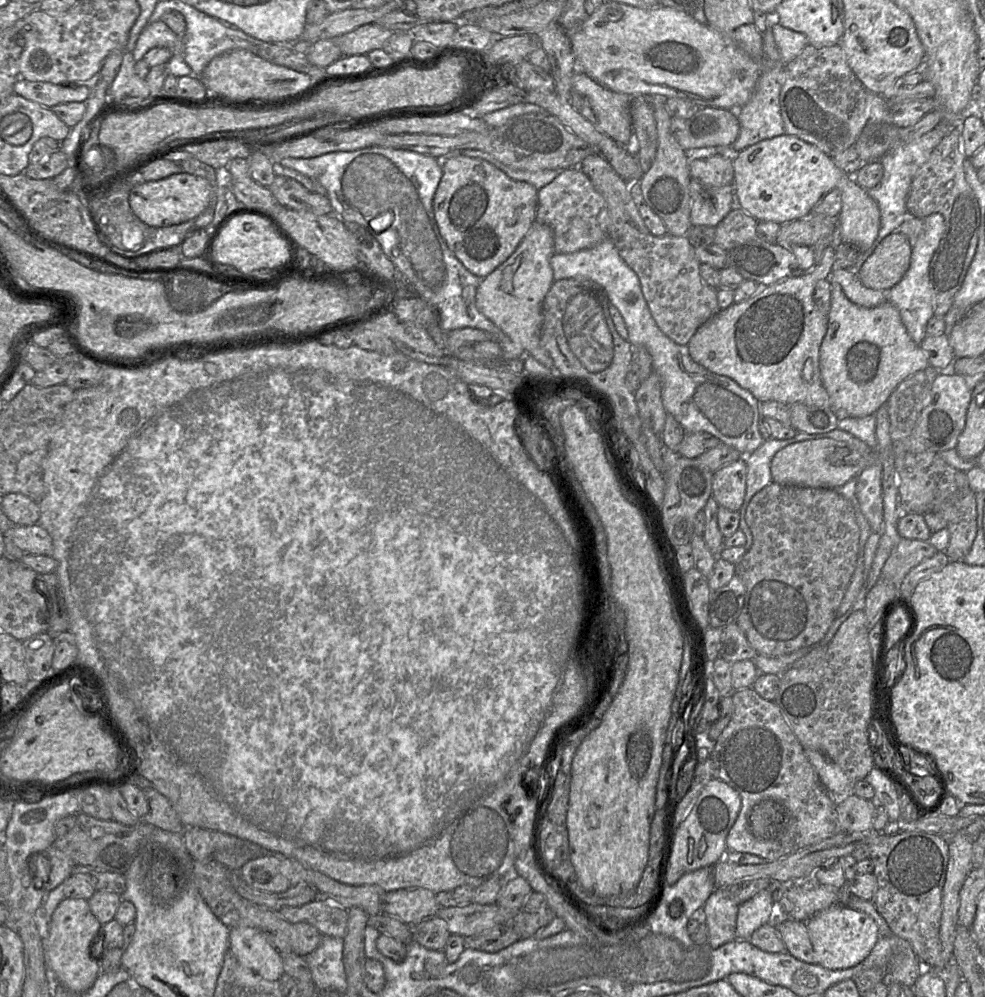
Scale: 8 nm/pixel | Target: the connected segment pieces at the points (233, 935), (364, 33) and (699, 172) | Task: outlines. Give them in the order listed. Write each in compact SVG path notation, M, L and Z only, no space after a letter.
M230 928L229 951L243 966L268 981L280 981L284 973L281 953L256 928Z
M366 24L333 39L343 56L366 55L372 50L383 48L393 33L380 25Z
M724 155L691 158L689 170L691 178L707 185L722 187L734 182L733 159Z

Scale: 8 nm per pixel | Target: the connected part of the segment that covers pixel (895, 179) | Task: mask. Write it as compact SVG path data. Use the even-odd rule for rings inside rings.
M943 120L931 131L925 133L922 137L916 141L907 145L895 148L880 158L880 162L883 165L884 174L881 182L874 188L867 190L868 194L877 202L880 210L880 229L877 238L872 246L864 252L861 252L855 265L852 268L845 269L855 271L858 274L858 270L863 263L872 255L878 245L888 235L898 231L899 226L903 220L907 217L907 197L911 188L911 183L921 168L929 159L933 150L940 144L943 138L956 127L956 124L943 122Z

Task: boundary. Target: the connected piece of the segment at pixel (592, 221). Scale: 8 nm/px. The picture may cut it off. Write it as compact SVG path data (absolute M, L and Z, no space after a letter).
M579 167L561 170L553 181L539 189L535 221L551 228L555 253L567 254L590 249L608 237L606 201Z

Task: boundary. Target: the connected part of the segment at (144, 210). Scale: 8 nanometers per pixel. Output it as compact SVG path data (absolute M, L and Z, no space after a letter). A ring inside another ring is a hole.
M186 172L149 181L132 188L129 204L133 213L144 223L154 227L167 227L199 216L212 202L212 184L203 177Z

